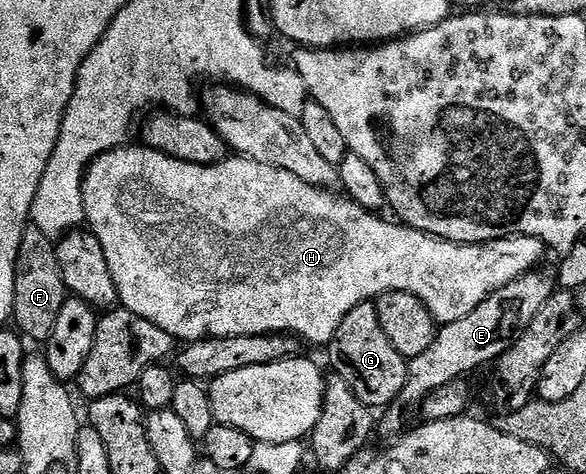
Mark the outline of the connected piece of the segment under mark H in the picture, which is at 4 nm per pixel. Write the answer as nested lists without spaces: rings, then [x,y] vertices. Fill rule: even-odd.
[[[132,146],[115,147],[112,151],[99,155],[88,166],[84,177],[84,218],[92,234],[98,237],[102,253],[106,253],[110,277],[117,287],[119,306],[130,309],[130,313],[138,313],[138,317],[146,317],[146,321],[158,325],[158,329],[166,329],[166,333],[170,333],[176,341],[285,334],[294,335],[305,344],[327,345],[331,343],[334,333],[338,333],[338,325],[342,325],[342,317],[346,317],[350,309],[375,300],[376,296],[385,295],[387,291],[405,291],[418,297],[424,302],[426,309],[430,309],[437,324],[462,321],[462,317],[466,317],[466,313],[474,313],[474,309],[478,309],[478,305],[482,305],[482,301],[486,301],[490,293],[510,285],[510,281],[522,277],[526,272],[539,268],[540,258],[546,254],[541,239],[525,235],[491,239],[488,243],[452,243],[449,239],[438,239],[396,221],[387,223],[380,219],[384,217],[362,209],[347,197],[332,195],[336,193],[310,185],[302,181],[302,177],[294,177],[294,173],[286,169],[278,169],[274,165],[259,163],[247,157],[229,157],[214,165],[190,165],[190,161],[166,157],[166,153],[155,151],[153,147]]]

